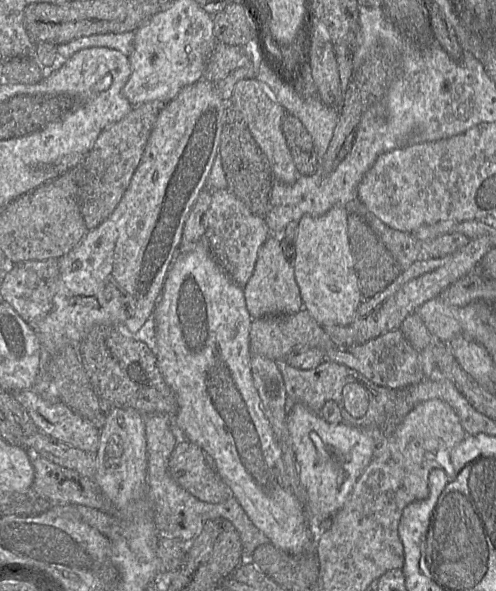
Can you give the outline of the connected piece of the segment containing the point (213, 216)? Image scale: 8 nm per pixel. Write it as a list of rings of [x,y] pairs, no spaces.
[[[228,189],[212,193],[206,213],[205,241],[218,264],[240,286],[244,287],[253,274],[260,247],[270,236],[265,218],[254,215]]]

